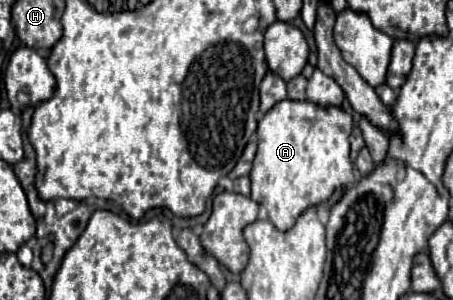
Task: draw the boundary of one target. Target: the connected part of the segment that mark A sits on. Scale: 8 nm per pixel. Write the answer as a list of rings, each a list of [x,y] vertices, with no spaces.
[[[282,99],[258,121],[258,151],[250,171],[250,197],[268,209],[268,219],[278,229],[290,229],[302,209],[326,201],[336,187],[354,183],[348,143],[350,131],[350,113],[342,107],[322,107],[308,99]]]

